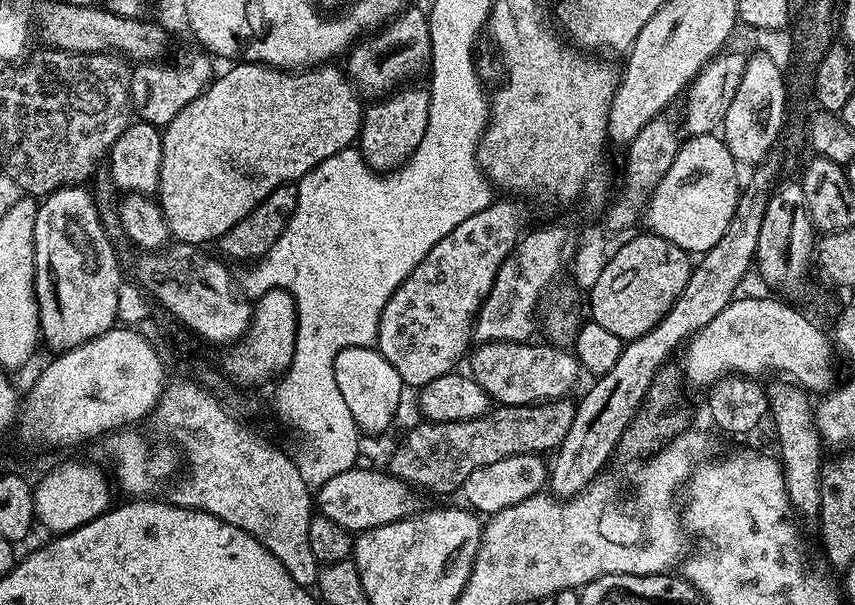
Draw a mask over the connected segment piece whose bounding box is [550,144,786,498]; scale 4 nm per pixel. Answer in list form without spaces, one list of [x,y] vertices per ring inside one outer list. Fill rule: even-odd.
[[[777,144],[767,151],[759,163],[753,165],[752,174],[749,178],[747,176],[741,187],[734,216],[725,234],[711,250],[701,255],[687,280],[686,289],[675,300],[674,306],[654,329],[641,338],[627,341],[614,367],[599,377],[593,383],[596,385],[578,400],[574,422],[570,422],[570,434],[566,434],[559,448],[555,449],[551,457],[553,460],[550,460],[550,488],[552,484],[551,491],[555,495],[561,498],[573,496],[605,471],[609,463],[607,460],[612,452],[614,456],[617,451],[624,431],[643,407],[648,391],[657,379],[656,374],[670,354],[701,332],[735,299],[740,282],[755,263],[762,220],[772,192],[780,182],[785,156],[783,145]]]

